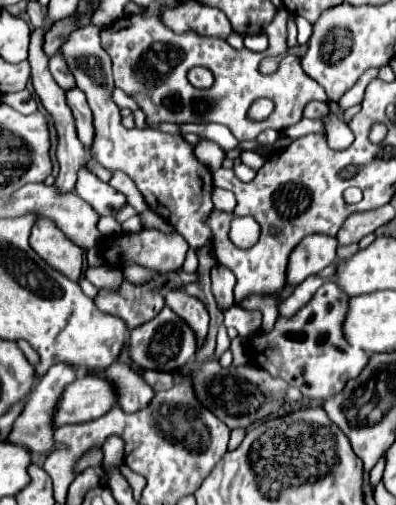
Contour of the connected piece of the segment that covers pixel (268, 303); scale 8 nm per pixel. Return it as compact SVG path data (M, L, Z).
M250 296L250 304L242 304L242 308L246 310L260 310L262 312L262 328L264 332L270 332L270 326L274 326L276 316L278 316L278 302L276 296L266 296L266 300L254 300L254 296Z

